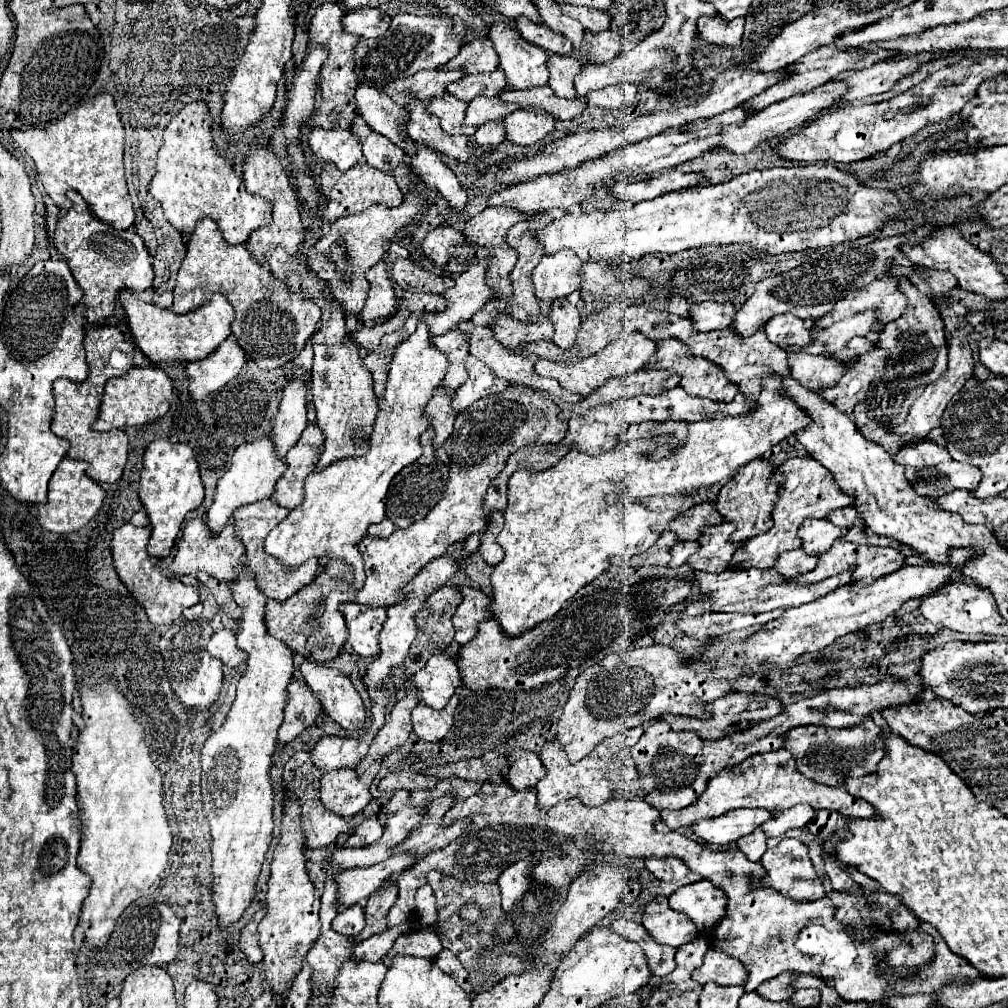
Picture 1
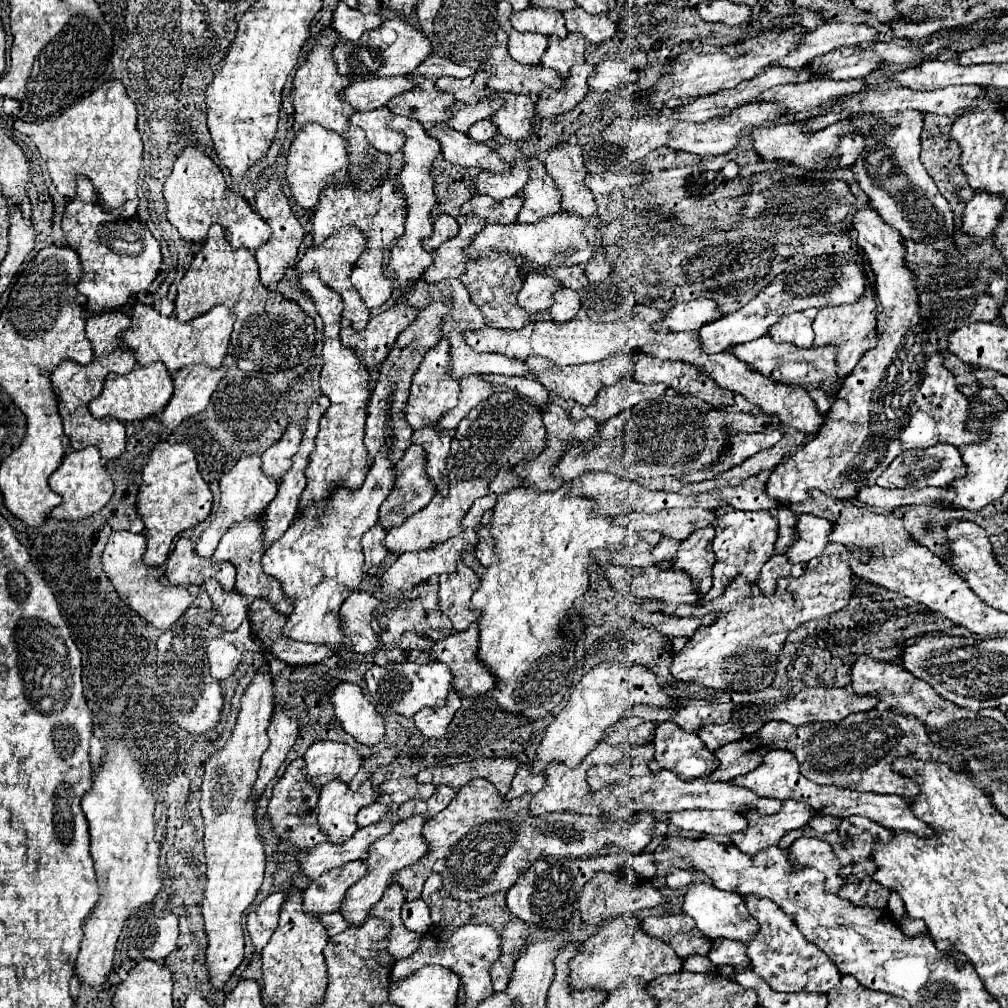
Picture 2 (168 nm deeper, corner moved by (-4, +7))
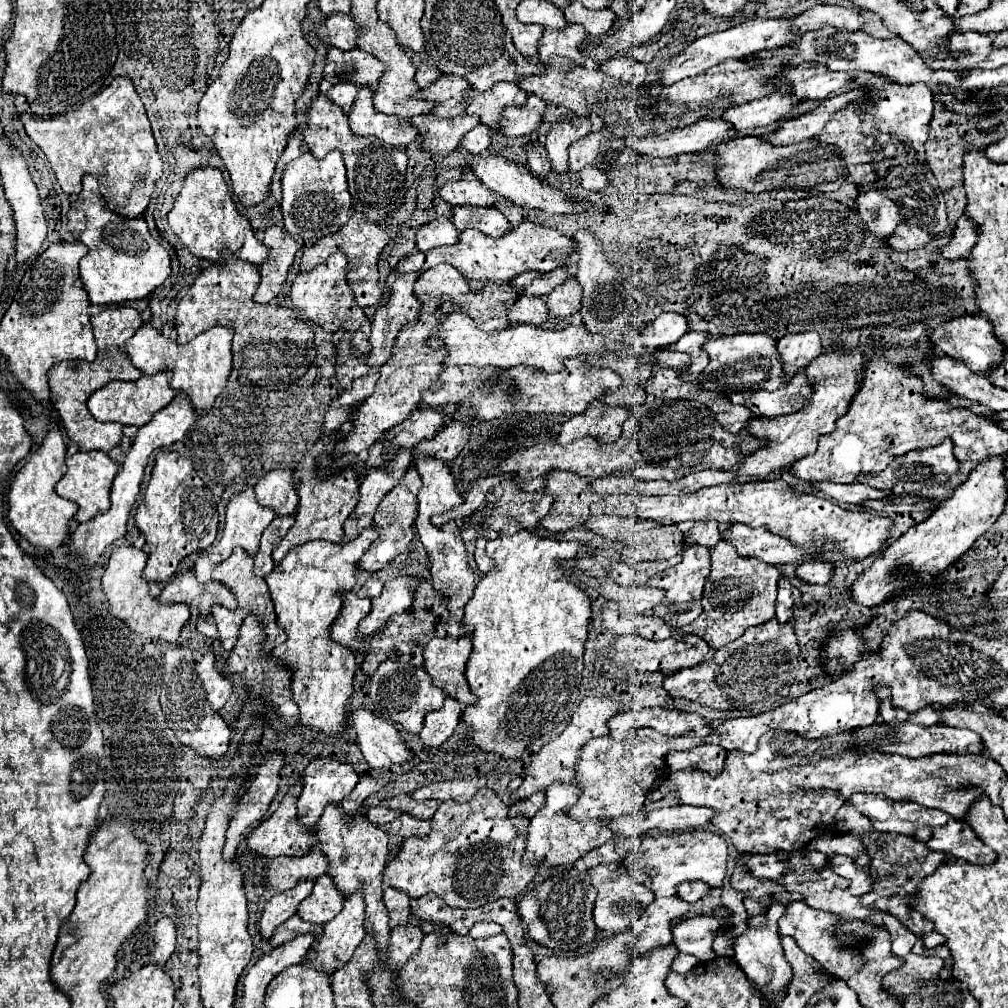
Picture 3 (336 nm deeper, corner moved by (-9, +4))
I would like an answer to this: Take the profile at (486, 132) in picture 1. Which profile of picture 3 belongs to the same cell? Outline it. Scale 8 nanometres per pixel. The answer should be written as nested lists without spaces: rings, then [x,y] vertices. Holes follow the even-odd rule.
[[[479,123],[475,129],[471,129],[463,137],[463,143],[461,143],[461,147],[469,153],[483,153],[489,149],[489,145],[491,145],[491,133],[489,133],[489,127],[485,127],[483,123]]]

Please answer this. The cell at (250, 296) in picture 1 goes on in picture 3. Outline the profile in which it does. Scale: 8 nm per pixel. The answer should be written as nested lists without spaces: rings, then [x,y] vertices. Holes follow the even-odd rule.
[[[231,251],[221,253],[221,261],[211,263],[195,279],[187,295],[179,301],[175,313],[177,341],[185,343],[205,329],[215,325],[233,327],[233,369],[237,369],[241,383],[267,383],[267,387],[287,387],[305,375],[313,363],[317,349],[313,343],[313,329],[297,317],[293,309],[279,305],[261,305],[253,301],[259,285],[259,269],[247,261],[235,259]]]

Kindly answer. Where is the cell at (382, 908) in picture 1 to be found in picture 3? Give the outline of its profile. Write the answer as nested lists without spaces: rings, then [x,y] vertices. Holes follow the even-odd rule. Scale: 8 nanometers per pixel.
[[[387,887],[383,893],[383,903],[387,907],[387,915],[389,915],[389,925],[397,927],[397,925],[405,925],[411,909],[409,909],[409,895],[405,895],[399,889]]]

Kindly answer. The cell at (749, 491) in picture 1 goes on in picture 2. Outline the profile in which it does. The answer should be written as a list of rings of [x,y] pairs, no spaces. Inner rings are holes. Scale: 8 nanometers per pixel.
[[[728,506],[716,510],[716,536],[712,540],[712,550],[716,554],[716,562],[712,566],[712,588],[704,596],[706,602],[724,594],[726,586],[740,574],[752,584],[754,594],[758,594],[758,572],[766,560],[774,556],[774,542],[778,538],[778,524],[770,512],[740,512]]]

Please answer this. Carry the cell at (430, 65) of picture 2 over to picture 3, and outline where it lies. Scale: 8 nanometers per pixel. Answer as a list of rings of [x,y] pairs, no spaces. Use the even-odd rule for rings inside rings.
[[[419,63],[417,65],[417,83],[419,83],[419,87],[421,89],[425,89],[425,87],[429,87],[431,83],[435,83],[435,79],[439,79],[443,73],[437,69],[437,67],[433,67],[433,65],[427,65],[427,63]]]

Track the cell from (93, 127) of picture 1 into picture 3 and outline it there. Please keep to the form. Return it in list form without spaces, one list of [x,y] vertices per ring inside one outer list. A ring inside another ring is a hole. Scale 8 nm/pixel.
[[[115,77],[102,90],[90,97],[75,111],[69,111],[67,115],[53,115],[53,117],[39,117],[35,113],[23,113],[21,123],[25,125],[27,135],[39,145],[39,149],[47,155],[57,181],[61,189],[67,195],[77,195],[81,192],[81,177],[85,173],[91,173],[99,179],[101,189],[104,187],[104,194],[101,194],[107,205],[107,189],[111,189],[111,209],[119,213],[121,217],[135,219],[139,217],[151,199],[151,193],[155,189],[155,183],[163,175],[163,159],[159,157],[157,143],[151,133],[149,119],[145,115],[145,105],[141,103],[137,91],[133,89],[133,83],[129,77]]]

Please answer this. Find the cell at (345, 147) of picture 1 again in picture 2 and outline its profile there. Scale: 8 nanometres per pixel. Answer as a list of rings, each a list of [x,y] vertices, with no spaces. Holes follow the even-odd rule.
[[[308,124],[300,130],[300,134],[294,138],[290,152],[288,152],[288,164],[286,164],[286,180],[292,192],[292,198],[298,208],[302,210],[314,210],[318,206],[320,194],[324,188],[342,184],[348,172],[348,144],[346,140],[332,130],[326,130],[320,124]]]

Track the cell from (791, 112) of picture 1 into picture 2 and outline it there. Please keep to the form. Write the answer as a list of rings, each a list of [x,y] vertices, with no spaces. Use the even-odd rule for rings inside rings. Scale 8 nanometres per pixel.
[[[762,102],[762,104],[746,104],[742,108],[736,108],[734,112],[728,112],[726,116],[716,116],[714,120],[708,120],[704,124],[694,124],[694,122],[680,122],[676,124],[672,130],[670,130],[670,140],[668,140],[668,148],[672,150],[682,150],[682,152],[692,152],[692,154],[698,154],[698,156],[716,156],[716,154],[726,154],[730,152],[732,148],[738,146],[738,140],[744,132],[764,124],[764,122],[770,122],[770,120],[776,120],[780,116],[780,110],[776,104],[770,104],[770,102]]]

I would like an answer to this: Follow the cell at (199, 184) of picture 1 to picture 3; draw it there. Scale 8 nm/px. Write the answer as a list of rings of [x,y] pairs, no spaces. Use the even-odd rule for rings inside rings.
[[[199,167],[187,173],[183,189],[169,213],[169,227],[179,235],[183,245],[201,259],[219,261],[223,249],[231,249],[237,259],[253,265],[261,265],[269,257],[269,249],[255,237],[249,221],[237,211],[227,183],[215,167]]]

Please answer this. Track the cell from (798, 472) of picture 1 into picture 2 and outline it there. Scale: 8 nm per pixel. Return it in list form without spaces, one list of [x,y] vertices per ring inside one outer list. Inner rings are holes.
[[[868,206],[860,208],[854,214],[852,228],[858,232],[858,244],[864,248],[870,266],[876,274],[876,294],[880,304],[878,316],[878,344],[864,354],[858,368],[852,376],[846,378],[842,388],[836,394],[836,400],[824,420],[824,426],[816,432],[812,440],[808,440],[790,460],[784,460],[774,468],[766,492],[780,500],[782,506],[778,508],[780,518],[780,534],[776,540],[776,552],[786,552],[790,544],[794,544],[796,536],[796,516],[790,506],[810,500],[808,490],[818,488],[826,490],[826,494],[834,494],[838,498],[854,498],[854,494],[864,486],[874,486],[876,478],[890,466],[890,462],[900,456],[904,450],[910,448],[930,448],[938,442],[952,444],[956,448],[968,444],[980,444],[988,438],[988,432],[970,432],[966,430],[966,420],[972,418],[970,414],[970,398],[966,398],[956,388],[954,376],[942,366],[942,354],[938,352],[938,338],[932,326],[918,316],[918,294],[914,288],[914,276],[908,272],[904,264],[904,244],[902,236],[896,228],[890,228],[880,214]]]

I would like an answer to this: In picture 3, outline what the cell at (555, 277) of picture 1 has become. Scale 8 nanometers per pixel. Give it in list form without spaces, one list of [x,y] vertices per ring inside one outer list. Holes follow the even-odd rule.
[[[523,295],[511,307],[509,315],[511,315],[511,325],[517,325],[517,323],[543,325],[547,321],[547,317],[549,317],[549,309],[545,305],[545,297]]]

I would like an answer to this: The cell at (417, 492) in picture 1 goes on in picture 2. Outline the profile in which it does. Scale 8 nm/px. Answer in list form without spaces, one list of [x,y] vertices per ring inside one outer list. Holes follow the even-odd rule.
[[[412,444],[404,458],[396,464],[396,478],[394,486],[390,490],[390,496],[380,506],[380,524],[382,528],[390,530],[398,524],[404,524],[408,516],[418,512],[422,506],[426,506],[434,492],[434,484],[428,480],[426,470],[426,452]]]

